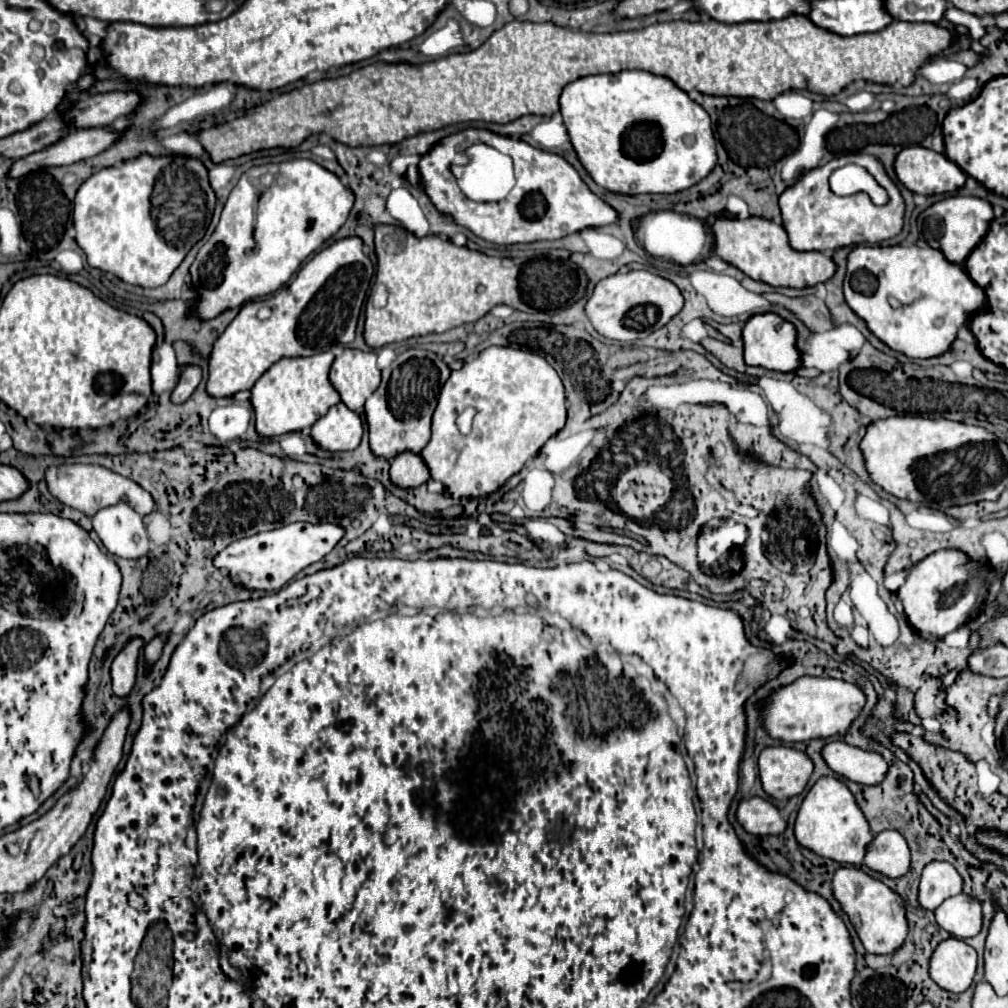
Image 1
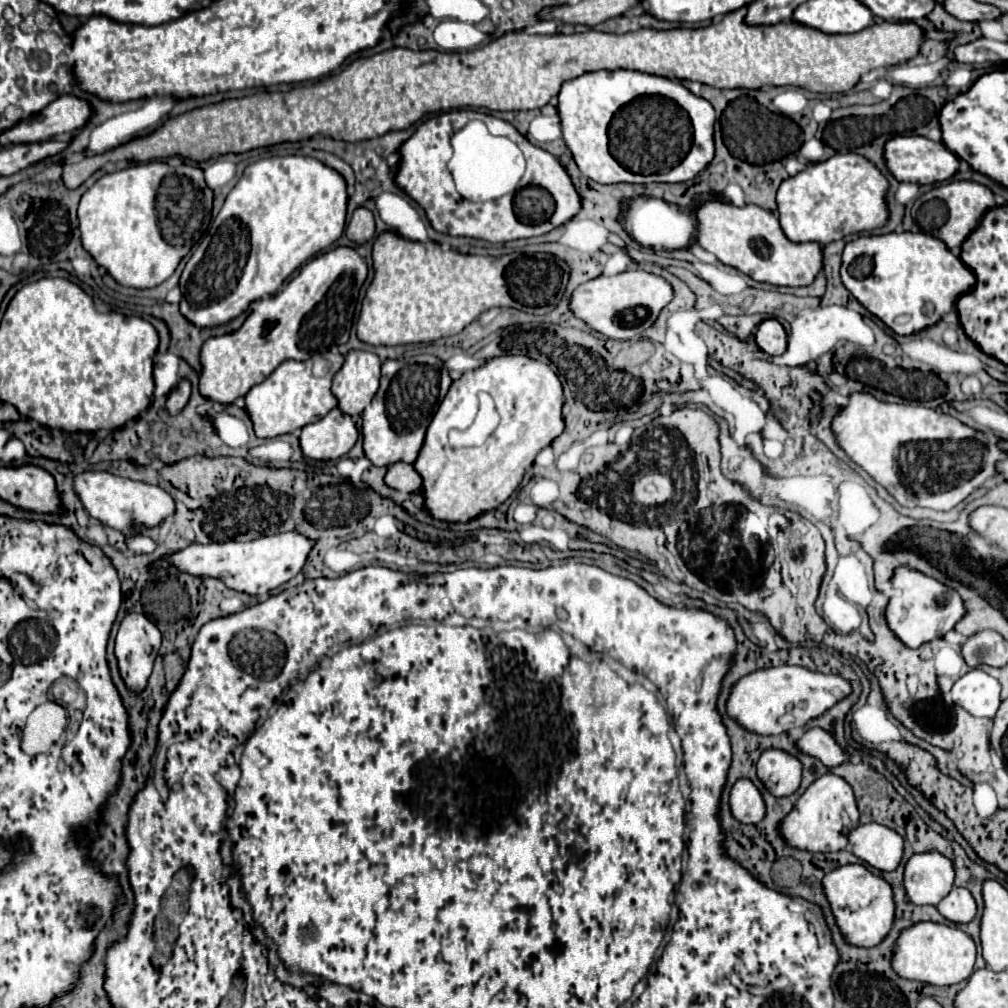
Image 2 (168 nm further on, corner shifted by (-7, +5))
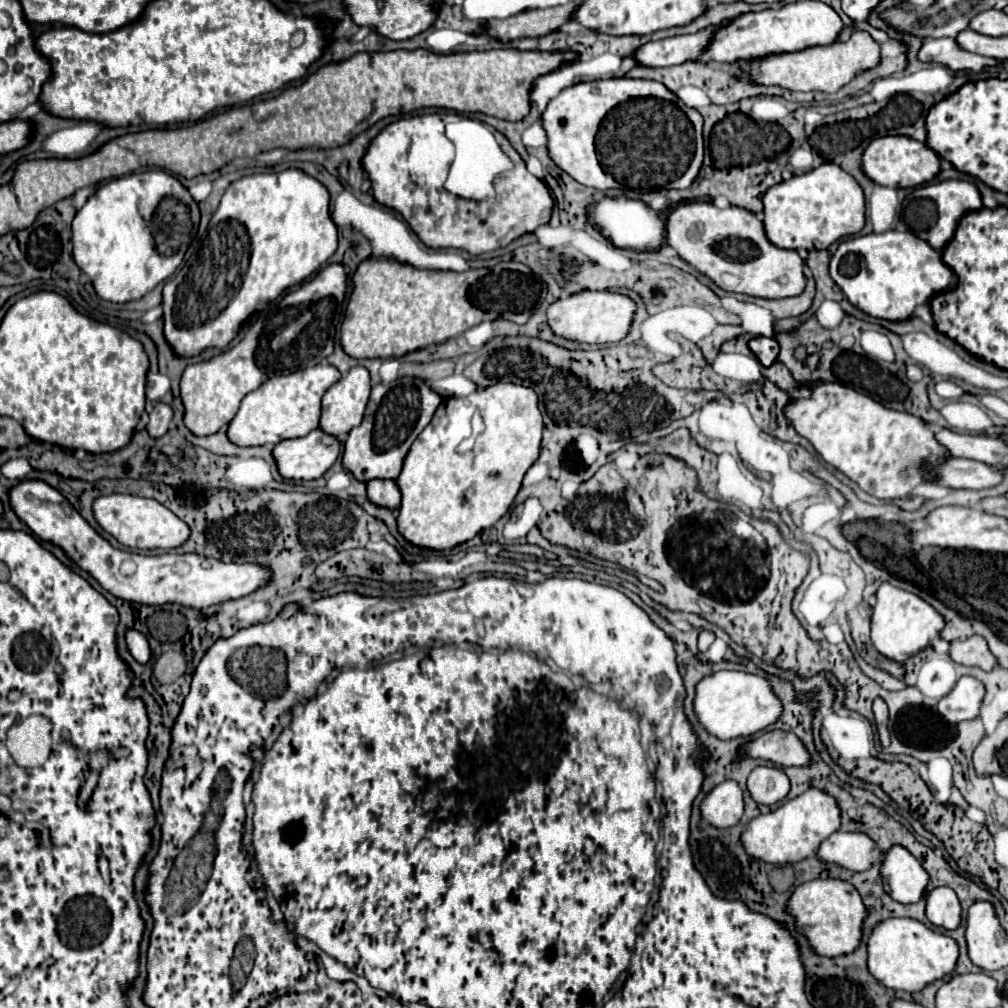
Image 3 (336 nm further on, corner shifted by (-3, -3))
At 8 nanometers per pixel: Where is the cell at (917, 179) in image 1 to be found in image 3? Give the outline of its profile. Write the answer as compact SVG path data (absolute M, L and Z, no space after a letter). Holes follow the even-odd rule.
M882 136L872 140L864 150L862 160L866 176L888 188L916 188L932 182L940 172L940 156L926 144L908 136Z

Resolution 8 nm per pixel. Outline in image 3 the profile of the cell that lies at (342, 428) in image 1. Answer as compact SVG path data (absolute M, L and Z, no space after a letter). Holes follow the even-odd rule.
M322 428L312 430L304 438L282 440L274 448L278 472L290 480L316 480L340 456L342 442L326 434Z

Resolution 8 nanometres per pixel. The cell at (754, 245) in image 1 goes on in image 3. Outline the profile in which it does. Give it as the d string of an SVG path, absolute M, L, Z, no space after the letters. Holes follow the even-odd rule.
M686 202L672 210L666 224L666 244L672 246L682 260L698 268L702 274L712 278L716 286L728 290L728 292L742 292L748 296L758 298L786 298L786 296L798 296L804 292L806 276L804 276L804 260L796 250L784 250L774 246L764 230L764 224L744 208L730 206L726 210L716 208L710 202Z

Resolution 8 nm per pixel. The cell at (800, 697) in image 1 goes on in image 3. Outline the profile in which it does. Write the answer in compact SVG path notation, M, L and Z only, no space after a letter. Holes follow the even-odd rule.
M716 672L696 686L694 710L700 724L720 740L750 738L770 724L776 724L784 712L778 694L768 678L750 672Z

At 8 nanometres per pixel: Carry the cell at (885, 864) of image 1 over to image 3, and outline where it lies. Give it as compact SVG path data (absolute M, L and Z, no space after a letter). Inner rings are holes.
M834 832L820 844L818 858L852 872L864 872L880 862L882 850L864 832Z

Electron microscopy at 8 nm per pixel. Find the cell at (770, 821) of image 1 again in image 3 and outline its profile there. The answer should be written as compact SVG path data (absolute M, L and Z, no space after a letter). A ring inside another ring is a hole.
M726 780L718 784L702 800L700 810L702 810L702 818L716 828L730 828L738 824L744 814L742 788L734 780Z

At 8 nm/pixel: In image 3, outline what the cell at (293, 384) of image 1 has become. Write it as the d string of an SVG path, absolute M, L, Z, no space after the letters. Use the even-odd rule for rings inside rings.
M318 364L288 376L274 376L266 380L258 390L244 396L236 416L228 426L228 438L238 446L264 446L278 444L286 438L300 438L314 430L312 420L320 418L320 400L324 392L342 378L338 368L330 364Z

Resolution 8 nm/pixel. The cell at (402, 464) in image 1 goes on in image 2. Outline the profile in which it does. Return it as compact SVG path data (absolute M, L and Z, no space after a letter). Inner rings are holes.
M398 462L398 464L388 466L384 482L390 488L406 492L406 494L418 492L418 488L422 486L422 478L418 476L418 472L414 472L414 466L406 464L406 462Z

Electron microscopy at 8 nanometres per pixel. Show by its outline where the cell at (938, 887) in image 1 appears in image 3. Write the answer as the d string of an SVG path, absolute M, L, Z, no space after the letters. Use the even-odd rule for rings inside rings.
M894 846L884 854L882 880L886 892L900 904L916 904L926 898L930 874L906 848Z

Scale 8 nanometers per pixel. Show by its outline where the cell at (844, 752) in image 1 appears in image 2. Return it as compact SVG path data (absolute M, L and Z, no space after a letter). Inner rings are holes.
M810 728L806 730L798 740L796 740L796 748L812 758L818 758L824 766L832 768L842 764L844 760L848 760L850 756L844 754L844 750L836 744L834 736L822 728Z

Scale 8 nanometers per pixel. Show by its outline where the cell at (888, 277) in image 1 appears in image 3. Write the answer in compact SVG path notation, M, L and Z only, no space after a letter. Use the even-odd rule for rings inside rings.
M888 230L884 234L854 236L840 242L830 262L830 276L852 306L872 318L902 322L914 316L916 306L930 304L938 292L954 288L954 272L946 268L942 254L912 232Z

